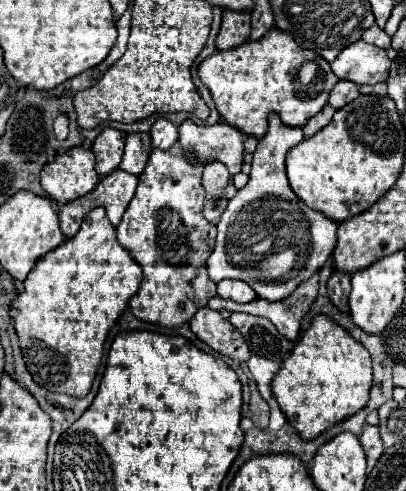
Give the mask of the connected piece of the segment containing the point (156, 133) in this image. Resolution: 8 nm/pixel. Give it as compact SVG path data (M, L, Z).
M159 118L151 126L149 136L151 136L153 148L161 148L161 150L171 148L177 142L177 126L173 122L169 122L167 118Z

